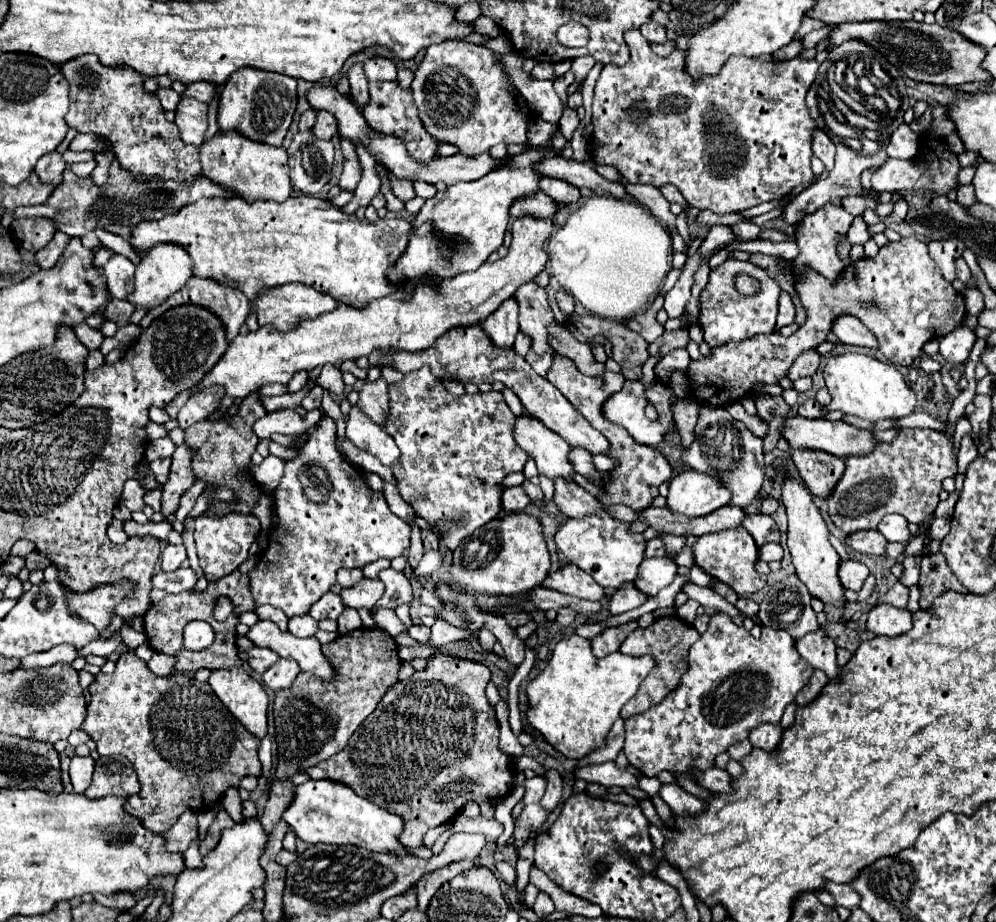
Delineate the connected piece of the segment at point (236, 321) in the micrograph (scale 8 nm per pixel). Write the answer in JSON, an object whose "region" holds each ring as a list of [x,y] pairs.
{"region":[[[192,276],[192,280],[188,280],[182,290],[178,290],[176,294],[172,294],[164,304],[152,308],[152,310],[144,316],[144,320],[140,322],[140,326],[142,326],[142,328],[148,328],[148,324],[150,324],[156,316],[160,316],[160,312],[166,312],[166,310],[170,310],[170,308],[174,308],[174,306],[180,306],[180,304],[200,304],[200,306],[210,308],[214,314],[218,314],[218,316],[222,318],[224,326],[226,326],[226,334],[228,334],[226,338],[228,338],[228,342],[232,342],[232,340],[238,336],[238,330],[240,330],[240,326],[244,324],[244,320],[246,320],[246,316],[248,316],[248,312],[250,312],[250,300],[248,300],[244,294],[240,294],[238,288],[220,286],[220,284],[216,284],[214,280],[200,280],[198,276]]]}

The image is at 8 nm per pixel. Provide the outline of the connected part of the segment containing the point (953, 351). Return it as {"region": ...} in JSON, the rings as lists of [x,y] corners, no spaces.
{"region":[[[960,326],[956,328],[954,332],[950,332],[948,336],[942,336],[940,340],[940,354],[946,362],[950,362],[952,366],[960,366],[966,362],[974,342],[976,342],[976,334],[966,328],[966,326]]]}

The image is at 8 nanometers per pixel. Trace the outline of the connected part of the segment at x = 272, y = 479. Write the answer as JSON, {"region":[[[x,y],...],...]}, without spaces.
{"region":[[[268,456],[260,466],[250,464],[248,470],[250,470],[252,478],[258,482],[258,486],[262,490],[268,490],[268,488],[276,488],[276,484],[280,484],[280,476],[284,476],[284,464],[286,464],[286,460]]]}

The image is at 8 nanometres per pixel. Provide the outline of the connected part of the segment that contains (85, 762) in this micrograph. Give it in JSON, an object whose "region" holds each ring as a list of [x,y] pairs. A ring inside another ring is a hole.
{"region":[[[74,756],[72,758],[70,778],[72,778],[72,786],[74,786],[76,794],[82,794],[90,786],[92,772],[94,772],[94,760],[90,756],[86,756],[86,758]]]}

